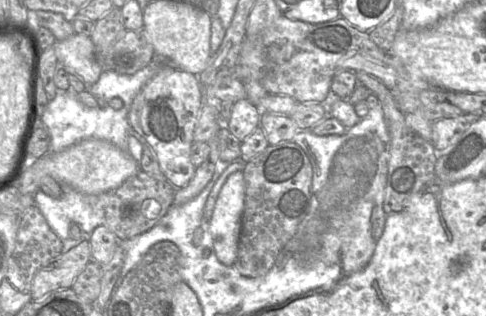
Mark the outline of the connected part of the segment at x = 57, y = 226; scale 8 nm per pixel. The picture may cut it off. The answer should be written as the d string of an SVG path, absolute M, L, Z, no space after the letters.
M72 187L64 188L62 196L56 198L42 190L35 193L35 205L39 208L51 229L62 240L70 238L71 223L77 223L84 234L104 225L105 208L110 193L99 195L85 194Z

